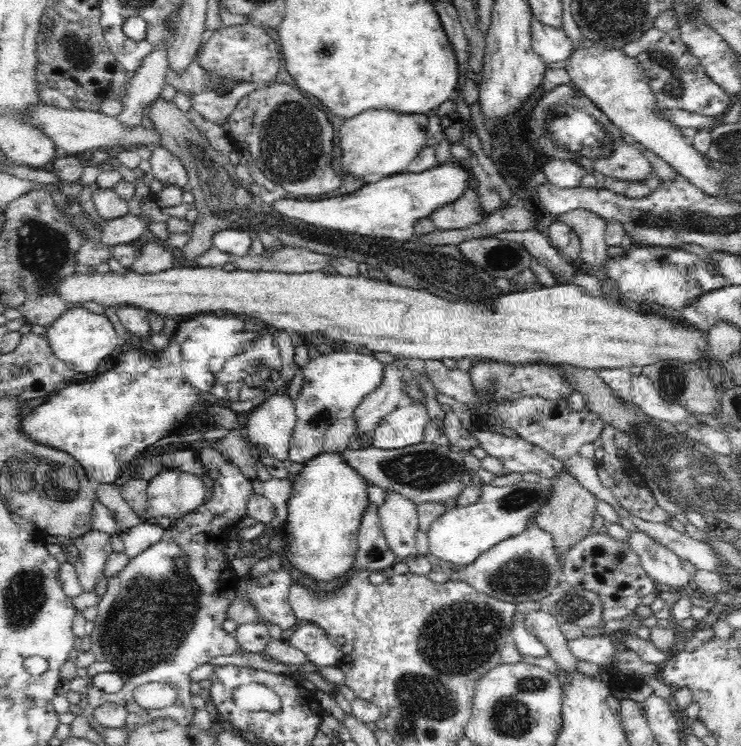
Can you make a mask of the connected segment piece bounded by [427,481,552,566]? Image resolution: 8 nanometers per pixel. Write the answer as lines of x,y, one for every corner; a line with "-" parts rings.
518,482
510,486
491,486
482,483
478,502
469,506
452,508
432,522
427,531
429,551
440,560
466,566
473,563
483,552
502,540
518,536
526,531
530,520
548,503
551,486
547,482

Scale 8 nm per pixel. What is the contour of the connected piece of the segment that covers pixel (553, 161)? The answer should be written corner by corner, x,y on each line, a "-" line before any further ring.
552,157
542,164
541,172
544,172
547,182
558,188
574,188
581,185
580,181
589,171
570,159

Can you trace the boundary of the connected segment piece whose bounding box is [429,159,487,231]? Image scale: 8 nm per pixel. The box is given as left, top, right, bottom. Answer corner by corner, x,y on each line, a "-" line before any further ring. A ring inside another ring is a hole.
458,159
457,163
469,172
467,187
463,193
452,202
443,204
430,214
437,230
458,230
468,228
487,218
486,210
478,203
478,181
474,178
468,159

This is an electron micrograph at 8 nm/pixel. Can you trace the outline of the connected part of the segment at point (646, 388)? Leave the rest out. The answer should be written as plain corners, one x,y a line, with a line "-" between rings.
644,373
631,376
633,386
633,397
631,402
641,408
650,418
663,420
676,424
677,422
687,421
692,427
704,425
692,416
686,408
680,404
665,401
654,387
654,383

